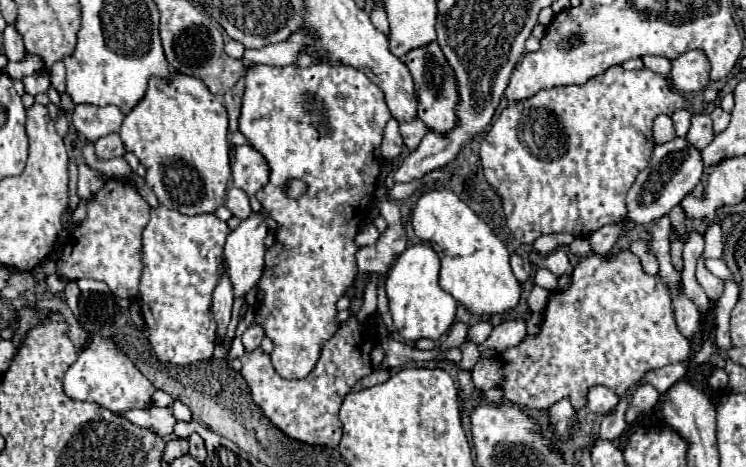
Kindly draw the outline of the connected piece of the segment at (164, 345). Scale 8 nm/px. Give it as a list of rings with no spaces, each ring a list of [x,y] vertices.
[[[164,206],[152,208],[148,226],[144,228],[144,272],[140,278],[140,306],[142,316],[148,326],[148,340],[162,362],[172,364],[192,364],[208,360],[214,356],[218,344],[216,320],[212,314],[212,292],[216,288],[216,278],[220,278],[220,262],[224,258],[224,238],[228,236],[228,226],[214,214],[184,216],[176,210]]]

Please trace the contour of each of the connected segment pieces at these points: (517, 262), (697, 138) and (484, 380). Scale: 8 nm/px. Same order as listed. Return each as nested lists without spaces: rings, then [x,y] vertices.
[[[512,252],[512,254],[510,254],[510,266],[512,266],[514,276],[516,276],[520,282],[524,282],[524,280],[530,276],[530,272],[532,272],[530,262],[522,260],[522,256],[518,256],[516,252]]]
[[[694,114],[691,118],[690,130],[688,130],[688,134],[686,134],[686,140],[688,140],[694,148],[702,150],[702,148],[708,146],[708,144],[712,142],[712,138],[714,138],[712,127],[712,120],[710,120],[708,114]]]
[[[480,358],[472,370],[472,380],[478,390],[490,390],[500,384],[502,362],[496,358]]]

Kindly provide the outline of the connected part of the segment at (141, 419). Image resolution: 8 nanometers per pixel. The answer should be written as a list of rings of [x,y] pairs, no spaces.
[[[150,406],[144,410],[128,410],[124,414],[132,424],[138,424],[142,428],[150,428],[154,430],[158,436],[168,436],[174,430],[176,418],[172,414],[172,408],[158,408],[158,406]]]

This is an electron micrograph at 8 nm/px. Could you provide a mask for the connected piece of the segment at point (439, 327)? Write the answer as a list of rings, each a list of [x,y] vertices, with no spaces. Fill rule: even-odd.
[[[416,244],[406,248],[394,262],[392,270],[388,272],[384,288],[390,302],[390,314],[404,340],[410,342],[420,338],[438,340],[444,332],[450,330],[458,302],[452,298],[452,294],[444,292],[438,286],[438,272],[440,258],[428,244]]]

